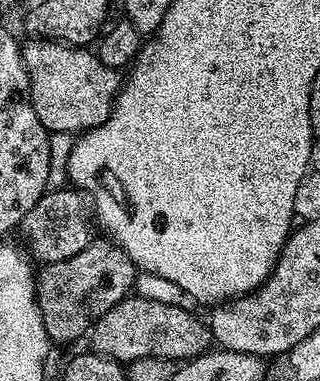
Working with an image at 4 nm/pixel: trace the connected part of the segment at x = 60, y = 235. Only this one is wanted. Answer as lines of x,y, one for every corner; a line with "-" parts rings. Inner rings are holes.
64,186
43,193
37,206
33,206
29,214
25,214
21,233
23,232
24,238
31,243
30,259
45,265
65,262
73,258
73,254
81,254
81,250
85,250
85,246
89,246
92,242
91,224
93,228
93,220
84,197
74,187

